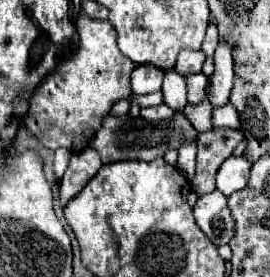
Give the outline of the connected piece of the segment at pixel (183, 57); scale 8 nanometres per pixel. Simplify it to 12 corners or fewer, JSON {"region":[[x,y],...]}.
{"region":[[185,49],[177,59],[175,71],[193,75],[205,63],[203,51]]}

